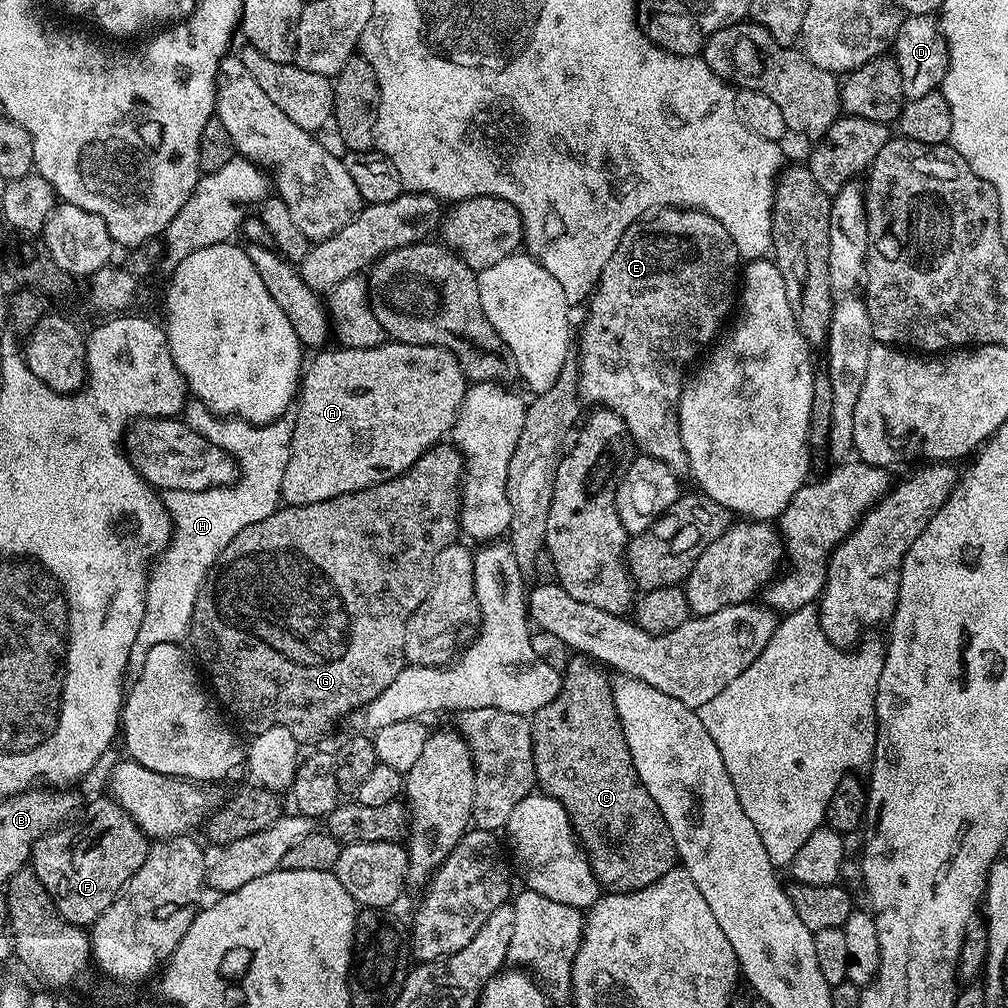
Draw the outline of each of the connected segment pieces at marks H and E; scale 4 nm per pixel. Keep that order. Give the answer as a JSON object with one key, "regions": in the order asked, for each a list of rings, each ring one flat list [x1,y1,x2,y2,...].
{"regions":[[[192,398,184,405,182,419,202,434,202,438,230,453,236,461,238,479,234,486,227,488,163,493,162,499,174,531,166,551,151,565,148,573,146,610,142,614,142,626,138,626,138,638,134,638,134,646,130,650,128,668,124,671,124,683,128,686,138,682,142,666,146,666,146,654,150,654,154,646,187,641,198,590,209,570,216,565,222,550,226,550,226,546,230,546,246,526,254,526,254,522,262,522,262,518,270,518,282,500,280,487,292,449,295,415,285,414,272,424,257,426,239,416,218,416,200,400]],[[657,208,647,218,639,220,637,224,630,226,630,230,626,230,622,242,618,242,618,250,614,250,614,258,610,258,610,262,606,262,600,275,600,281,596,283,596,289,586,304,588,317,584,320,584,329,581,332,579,329,578,332,581,401,585,405,592,404,588,406,609,408,614,414,622,417,626,422,626,430,630,430,637,449,643,455,658,458,658,462,666,462,666,466,670,466,670,470,674,470,677,474,688,472,688,459,686,458,686,450,682,446,682,434,678,422,680,395,684,392,685,385,684,371,687,370,688,363,700,351,702,351,701,353,705,351,704,344,709,343,708,345,711,345,717,339,718,333,725,327,729,317,733,315,734,305,738,300,738,273,741,268,742,257,738,246,734,242,734,238,730,238,730,234,726,234,726,226,722,226,722,222,710,218,710,214,705,212,697,212,695,208]]]}

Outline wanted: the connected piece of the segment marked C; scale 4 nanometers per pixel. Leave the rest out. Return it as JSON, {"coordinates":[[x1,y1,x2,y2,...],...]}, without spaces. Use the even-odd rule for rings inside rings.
{"coordinates":[[573,655,558,698,534,713,531,722,536,784,541,793,565,807,601,889,609,893,642,890,677,867,670,826,634,770,614,706,612,682,599,663]]}

